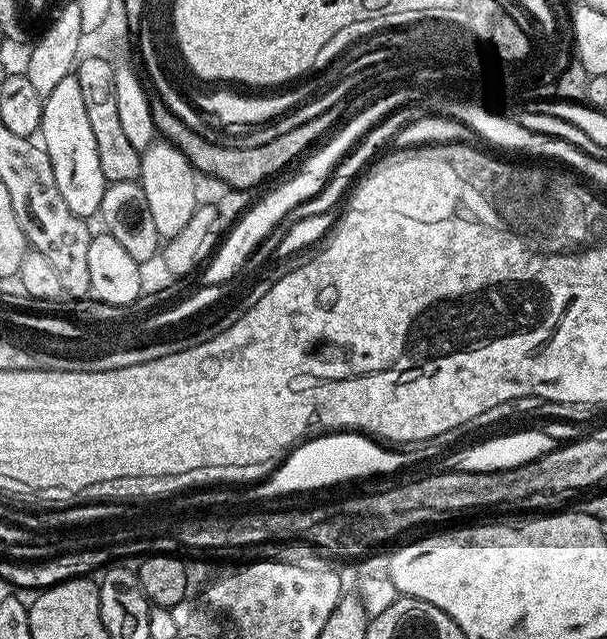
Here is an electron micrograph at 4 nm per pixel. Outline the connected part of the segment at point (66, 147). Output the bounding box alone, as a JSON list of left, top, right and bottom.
[39,75,107,218]

